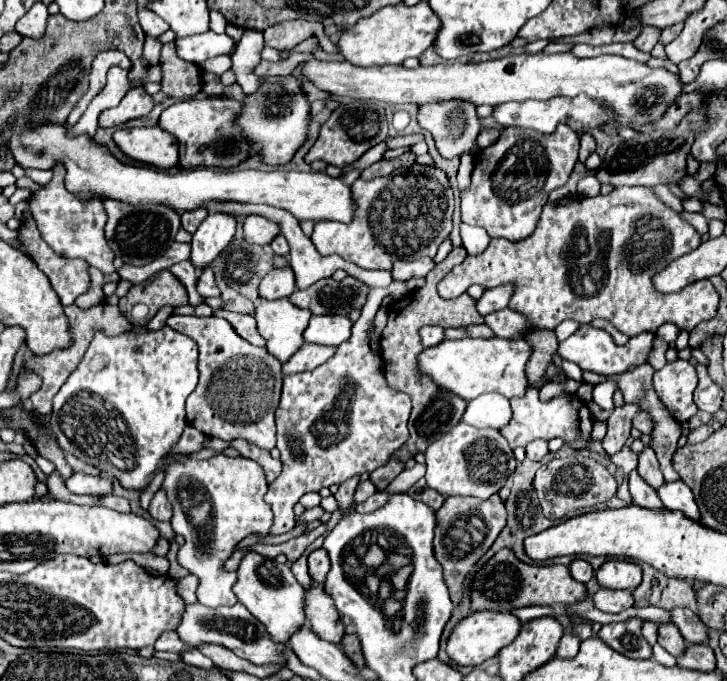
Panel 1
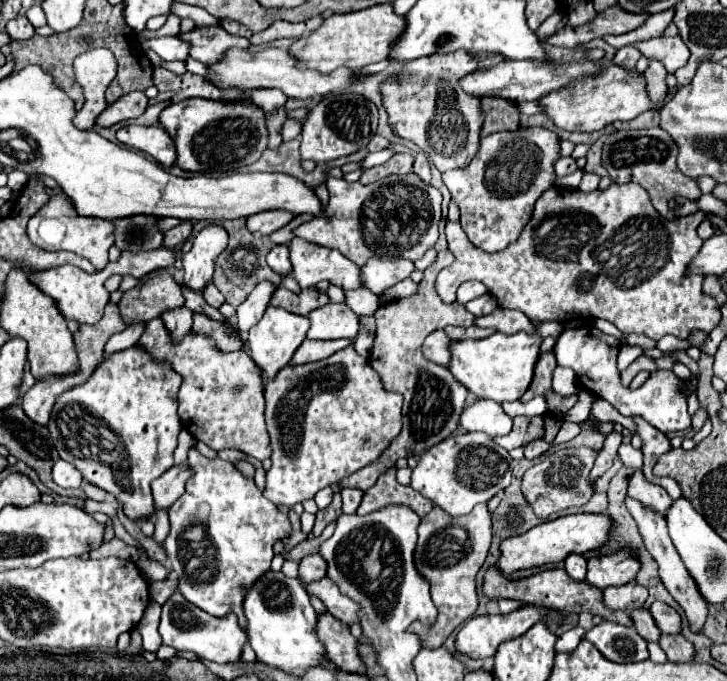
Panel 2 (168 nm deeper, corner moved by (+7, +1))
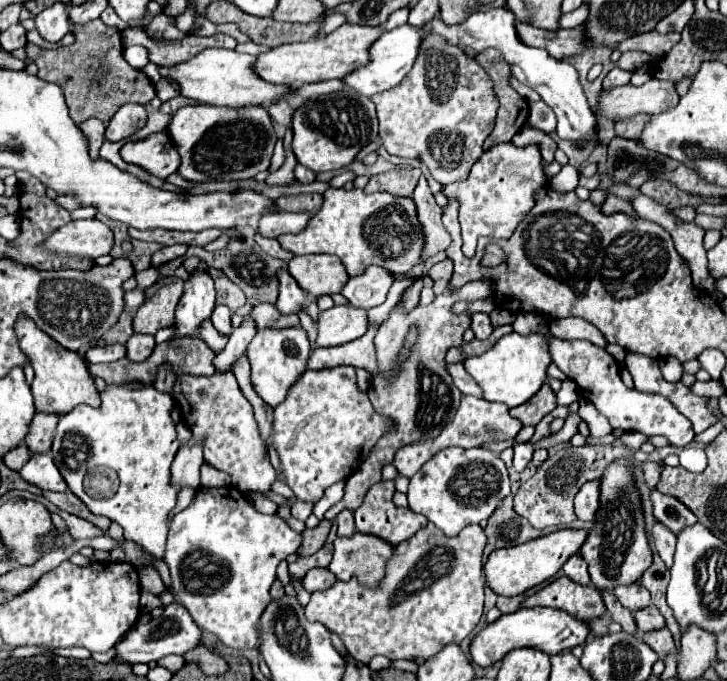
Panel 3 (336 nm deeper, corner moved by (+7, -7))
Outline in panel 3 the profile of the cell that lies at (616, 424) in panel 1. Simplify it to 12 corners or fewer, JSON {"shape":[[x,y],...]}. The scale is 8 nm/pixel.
{"shape":[[599,481],[575,495],[575,515],[591,521],[599,507]]}

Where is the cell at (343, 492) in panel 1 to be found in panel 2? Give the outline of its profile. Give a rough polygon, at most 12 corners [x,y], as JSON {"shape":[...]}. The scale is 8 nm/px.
{"shape":[[341,493],[331,505],[317,511],[313,535],[319,537],[329,523],[341,515]]}

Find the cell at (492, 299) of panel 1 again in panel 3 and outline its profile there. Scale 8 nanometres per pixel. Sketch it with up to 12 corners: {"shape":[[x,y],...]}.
{"shape":[[475,313],[471,329],[475,339],[487,339],[493,333],[489,315]]}

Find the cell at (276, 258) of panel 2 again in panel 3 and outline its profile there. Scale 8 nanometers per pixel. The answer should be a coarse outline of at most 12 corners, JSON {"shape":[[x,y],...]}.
{"shape":[[279,271],[279,299],[283,315],[299,313],[309,305],[305,291],[289,275]]}

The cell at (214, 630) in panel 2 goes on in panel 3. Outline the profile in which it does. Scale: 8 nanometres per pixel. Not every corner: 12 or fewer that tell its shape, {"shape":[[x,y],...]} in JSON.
{"shape":[[173,603],[159,619],[135,623],[115,657],[137,665],[183,655],[201,631]]}

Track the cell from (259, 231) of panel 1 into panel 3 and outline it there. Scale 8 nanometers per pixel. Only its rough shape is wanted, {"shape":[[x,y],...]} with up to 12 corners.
{"shape":[[267,213],[259,219],[263,237],[301,233],[311,213]]}

